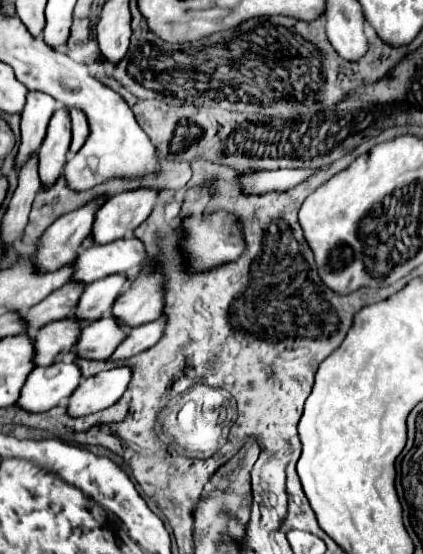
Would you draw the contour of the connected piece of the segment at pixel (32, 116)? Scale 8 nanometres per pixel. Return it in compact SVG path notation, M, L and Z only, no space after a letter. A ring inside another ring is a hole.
M30 90L26 96L26 106L22 110L22 144L18 150L18 168L22 166L22 162L26 162L28 154L38 150L44 136L46 136L46 126L50 116L54 114L54 110L58 108L56 100L50 98L48 94Z

